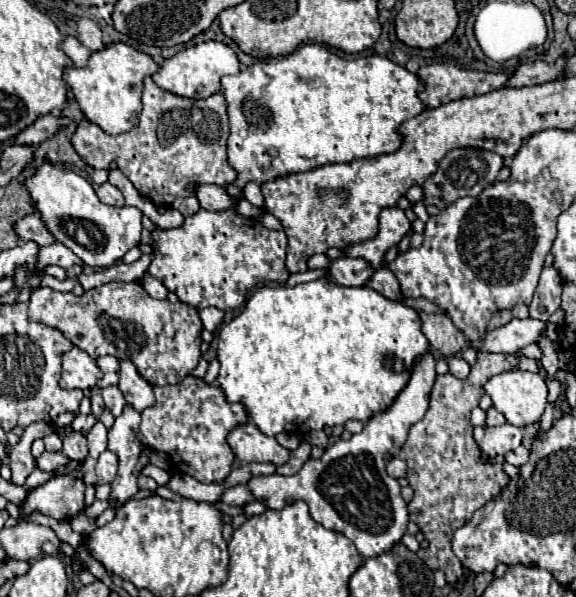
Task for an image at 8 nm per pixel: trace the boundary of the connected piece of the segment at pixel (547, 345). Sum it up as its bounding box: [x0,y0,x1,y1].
[538,337,558,379]

